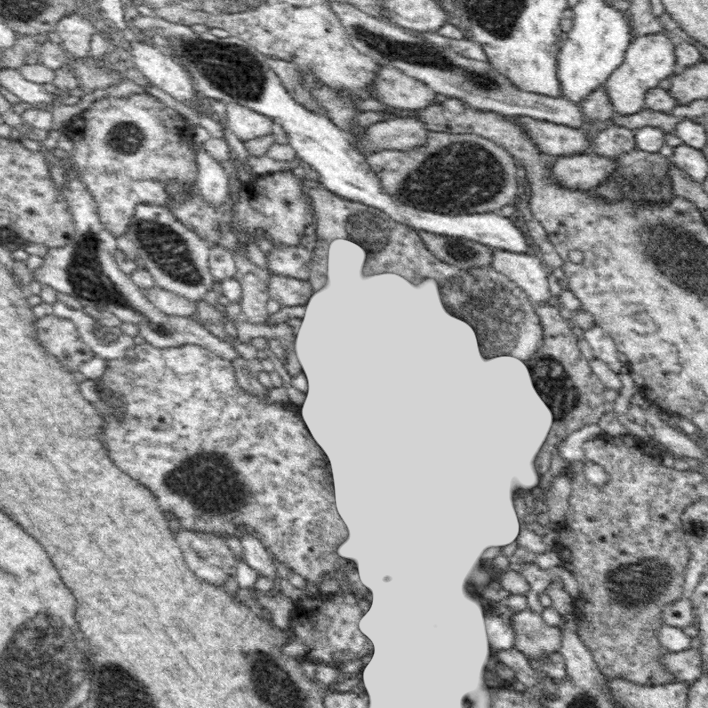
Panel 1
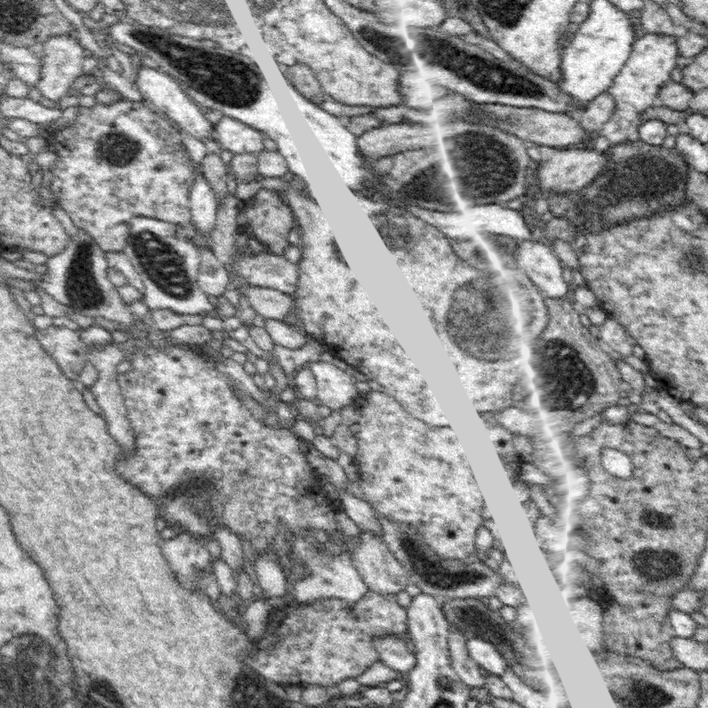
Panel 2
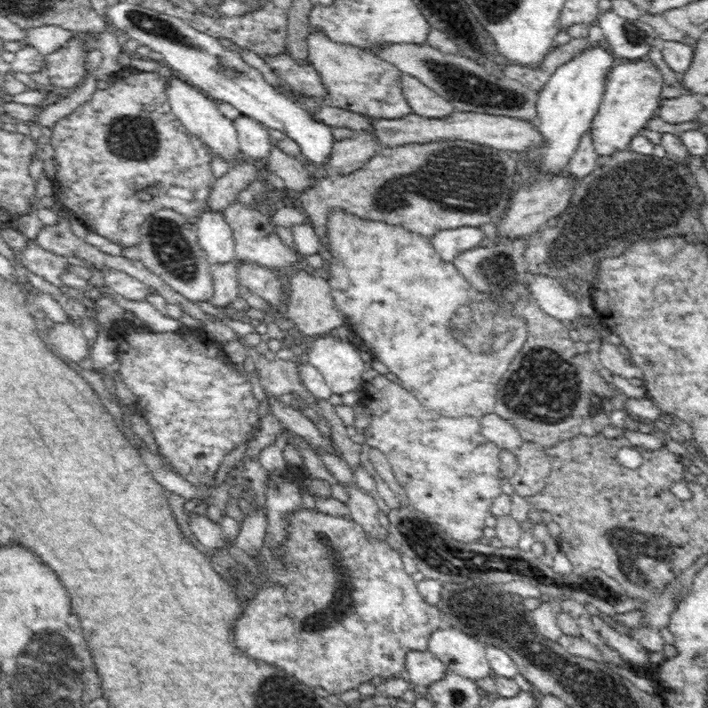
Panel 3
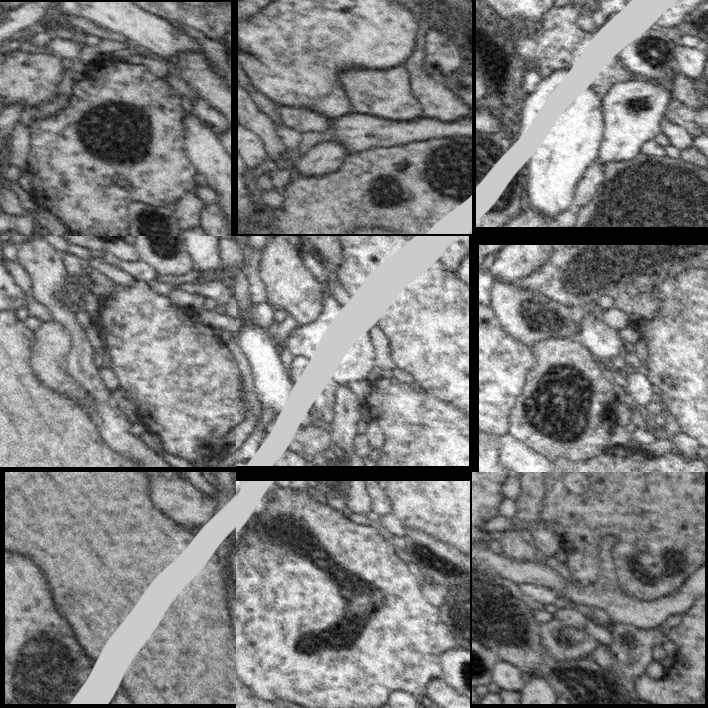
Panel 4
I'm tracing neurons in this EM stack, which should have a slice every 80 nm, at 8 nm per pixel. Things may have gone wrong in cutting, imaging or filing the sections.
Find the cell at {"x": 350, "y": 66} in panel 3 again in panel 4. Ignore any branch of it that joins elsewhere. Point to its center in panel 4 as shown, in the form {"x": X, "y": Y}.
{"x": 384, "y": 93}

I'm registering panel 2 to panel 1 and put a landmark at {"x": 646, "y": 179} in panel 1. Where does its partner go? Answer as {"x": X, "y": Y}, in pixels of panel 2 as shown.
{"x": 651, "y": 171}

